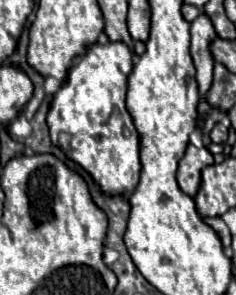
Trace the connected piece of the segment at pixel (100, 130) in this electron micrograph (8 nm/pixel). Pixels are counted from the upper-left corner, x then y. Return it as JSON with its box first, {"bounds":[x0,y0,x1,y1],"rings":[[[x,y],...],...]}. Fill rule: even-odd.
{"bounds":[46,41,140,195],"rings":[[[124,41],[88,45],[84,53],[74,59],[64,83],[54,93],[54,99],[50,103],[50,111],[46,117],[52,143],[58,145],[74,163],[82,165],[94,177],[100,189],[110,195],[122,195],[126,189],[132,191],[140,175],[140,135],[124,103],[126,81],[130,71],[132,71],[132,51],[128,49]]]}

